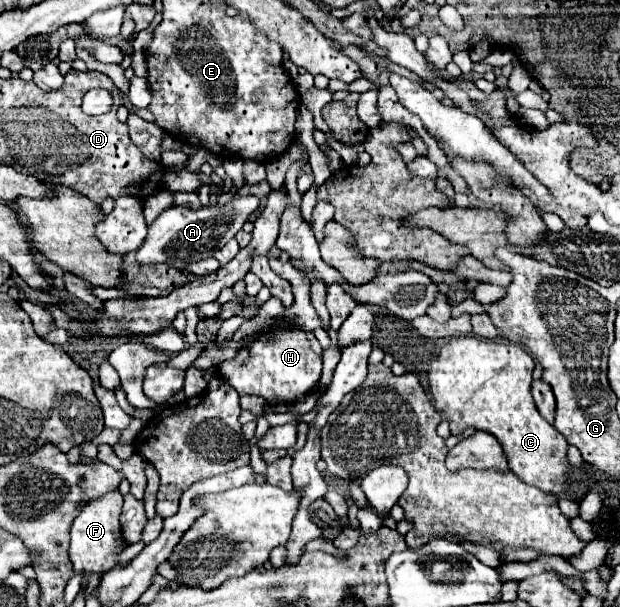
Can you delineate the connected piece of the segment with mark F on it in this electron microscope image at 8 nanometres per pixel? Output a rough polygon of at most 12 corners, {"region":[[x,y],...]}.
{"region":[[119,490],[81,506],[71,524],[77,572],[107,572],[121,538]]}

